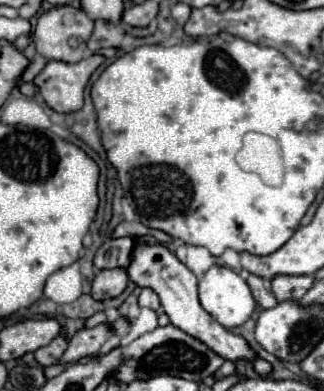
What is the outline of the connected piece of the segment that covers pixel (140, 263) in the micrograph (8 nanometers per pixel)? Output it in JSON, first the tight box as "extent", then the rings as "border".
{"extent":[127,237,271,375],"border":[[[135,237],[135,247],[131,253],[131,263],[127,267],[129,279],[139,285],[139,287],[149,287],[159,295],[161,307],[167,313],[167,317],[171,319],[171,323],[175,327],[179,327],[181,331],[185,331],[187,335],[203,341],[207,347],[211,347],[217,355],[223,355],[229,361],[237,361],[237,359],[249,359],[255,365],[255,371],[261,375],[267,375],[271,371],[271,365],[263,359],[259,359],[251,347],[247,345],[247,341],[235,333],[231,333],[229,329],[225,329],[223,325],[219,325],[199,303],[197,299],[197,277],[175,257],[175,253],[171,253],[165,245],[149,245],[149,243],[141,243]]]}

